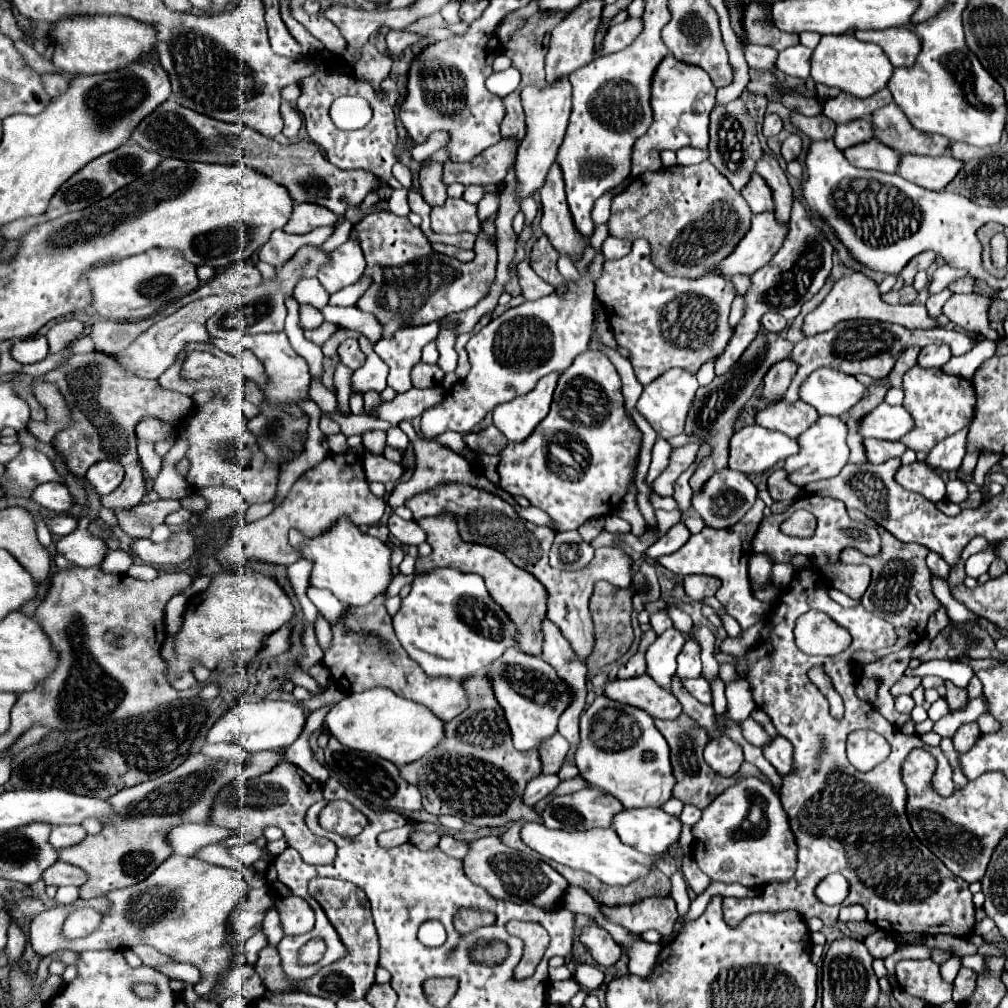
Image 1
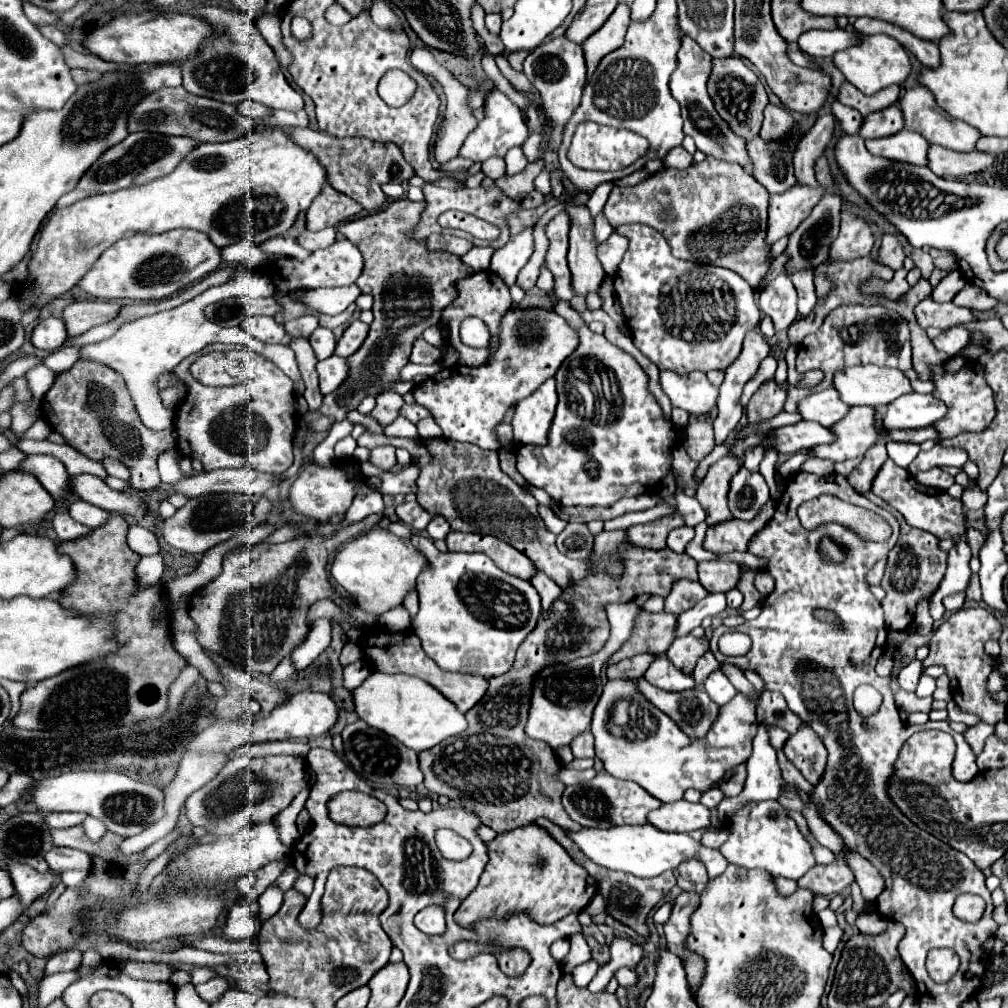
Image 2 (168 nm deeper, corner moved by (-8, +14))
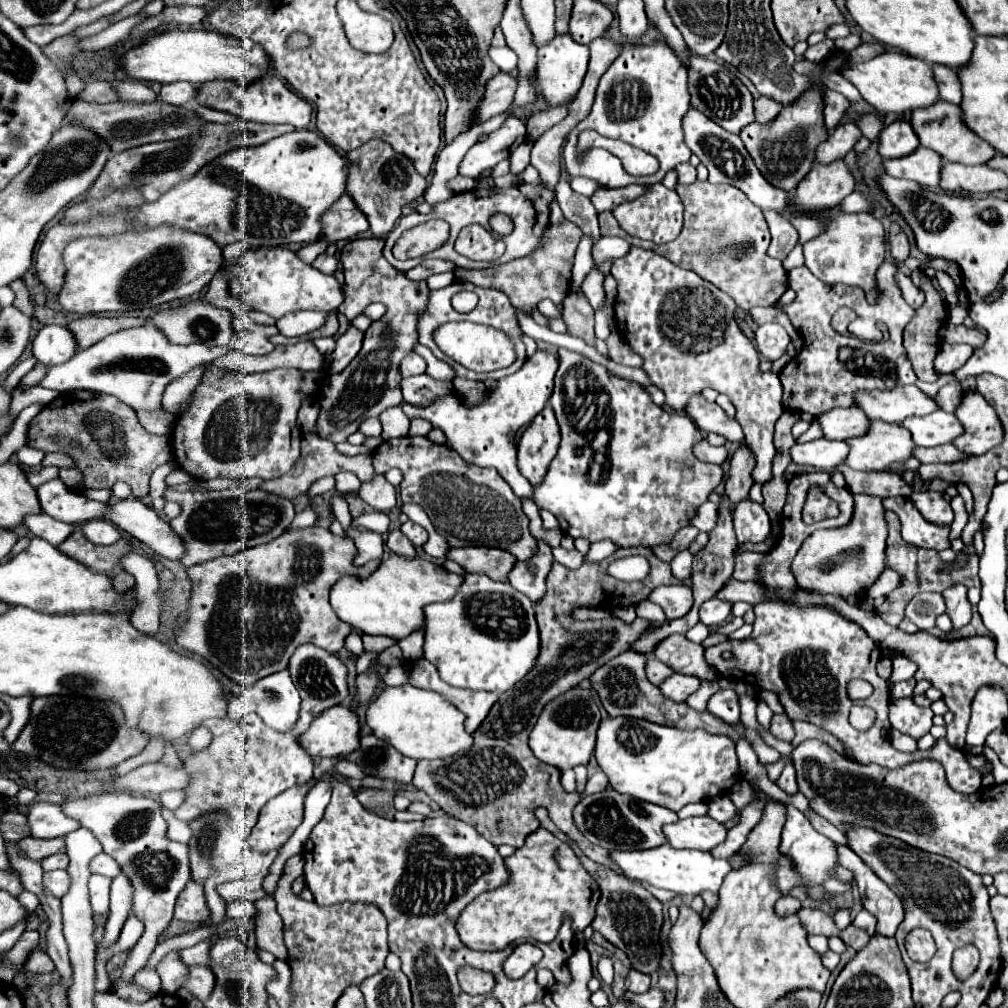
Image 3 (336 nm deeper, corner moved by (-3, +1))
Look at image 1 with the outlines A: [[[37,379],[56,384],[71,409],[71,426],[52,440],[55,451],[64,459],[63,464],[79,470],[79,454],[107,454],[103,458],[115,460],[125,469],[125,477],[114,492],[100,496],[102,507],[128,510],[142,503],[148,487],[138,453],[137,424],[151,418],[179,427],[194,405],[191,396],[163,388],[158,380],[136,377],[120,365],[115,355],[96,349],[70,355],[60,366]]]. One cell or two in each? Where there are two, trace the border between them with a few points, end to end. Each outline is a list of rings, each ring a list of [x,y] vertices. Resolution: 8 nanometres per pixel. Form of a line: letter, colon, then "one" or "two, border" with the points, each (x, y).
A: one

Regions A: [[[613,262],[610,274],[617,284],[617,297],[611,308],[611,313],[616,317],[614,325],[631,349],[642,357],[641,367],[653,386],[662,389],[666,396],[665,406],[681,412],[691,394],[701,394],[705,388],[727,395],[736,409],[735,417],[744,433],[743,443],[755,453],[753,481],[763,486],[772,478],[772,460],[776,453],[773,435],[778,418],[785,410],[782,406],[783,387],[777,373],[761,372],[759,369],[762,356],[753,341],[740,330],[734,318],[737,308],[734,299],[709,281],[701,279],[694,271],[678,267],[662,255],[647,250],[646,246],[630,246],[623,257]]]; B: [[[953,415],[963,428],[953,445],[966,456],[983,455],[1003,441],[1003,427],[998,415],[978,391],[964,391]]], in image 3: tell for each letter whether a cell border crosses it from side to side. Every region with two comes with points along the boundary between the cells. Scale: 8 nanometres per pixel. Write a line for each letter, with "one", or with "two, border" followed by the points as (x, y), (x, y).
A: one
B: one

